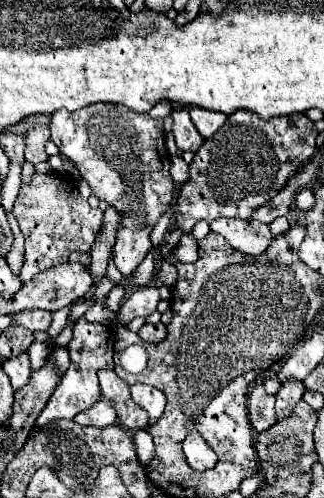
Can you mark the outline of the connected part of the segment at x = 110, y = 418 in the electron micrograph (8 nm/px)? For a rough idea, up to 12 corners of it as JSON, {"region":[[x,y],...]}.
{"region":[[103,398],[79,412],[75,422],[105,428],[115,424],[115,410]]}

